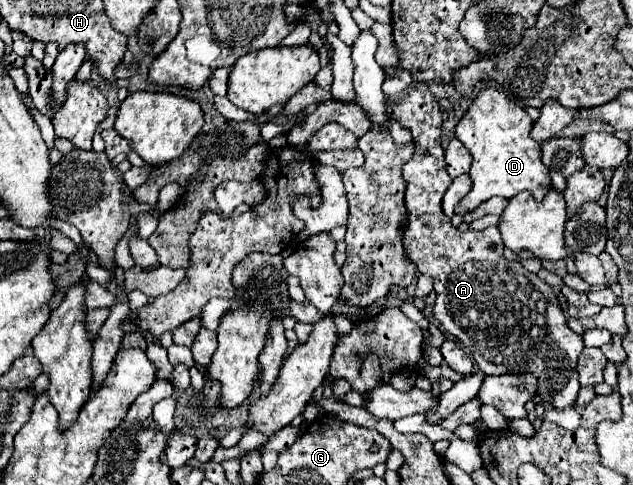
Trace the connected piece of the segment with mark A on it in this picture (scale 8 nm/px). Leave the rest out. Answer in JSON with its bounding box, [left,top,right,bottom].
[391,83,583,409]

